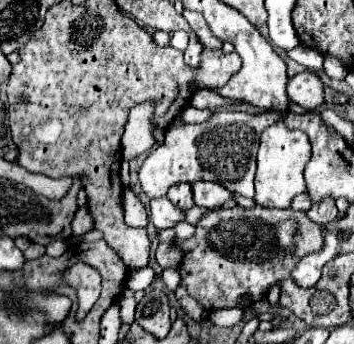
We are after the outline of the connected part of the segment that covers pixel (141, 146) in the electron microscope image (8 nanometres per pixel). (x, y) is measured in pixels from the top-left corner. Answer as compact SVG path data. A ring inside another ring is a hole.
M147 101L143 105L135 105L129 111L129 121L125 125L125 133L123 133L123 159L131 161L133 157L149 151L155 145L155 137L153 137L153 119L155 115L155 103Z

